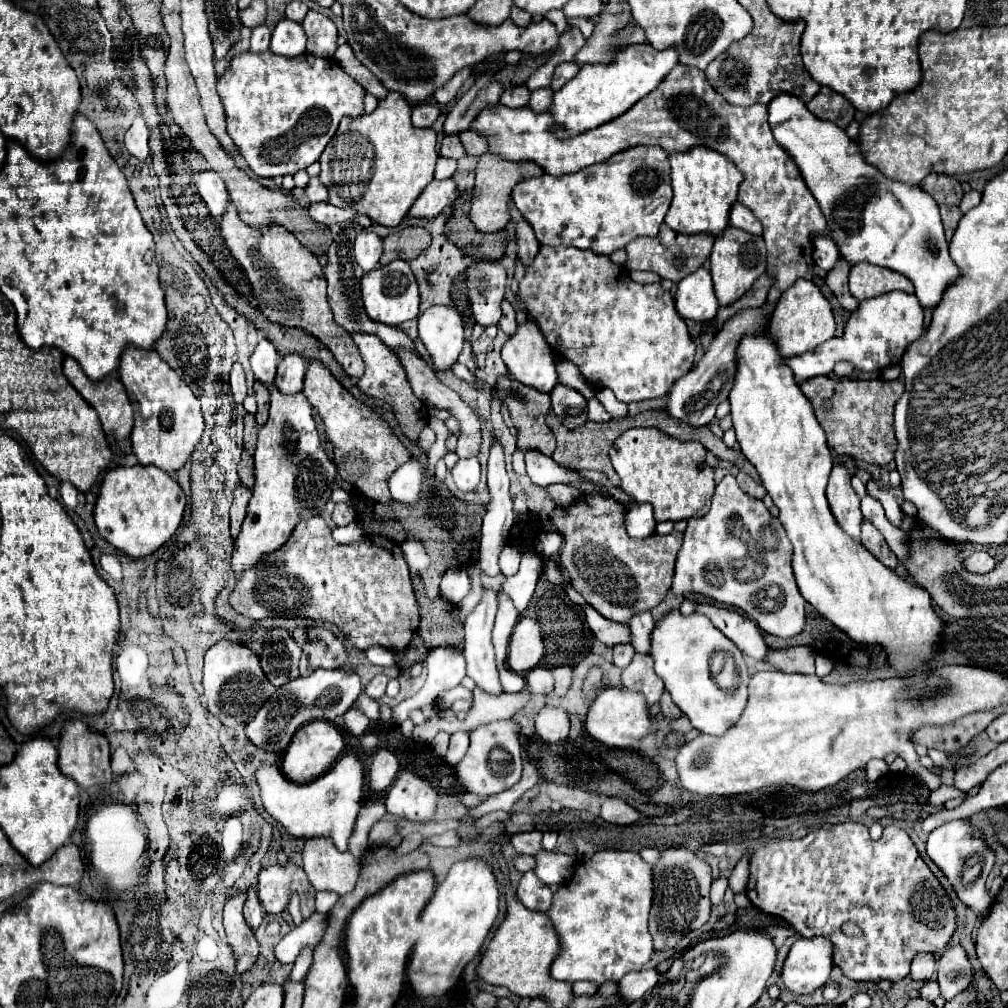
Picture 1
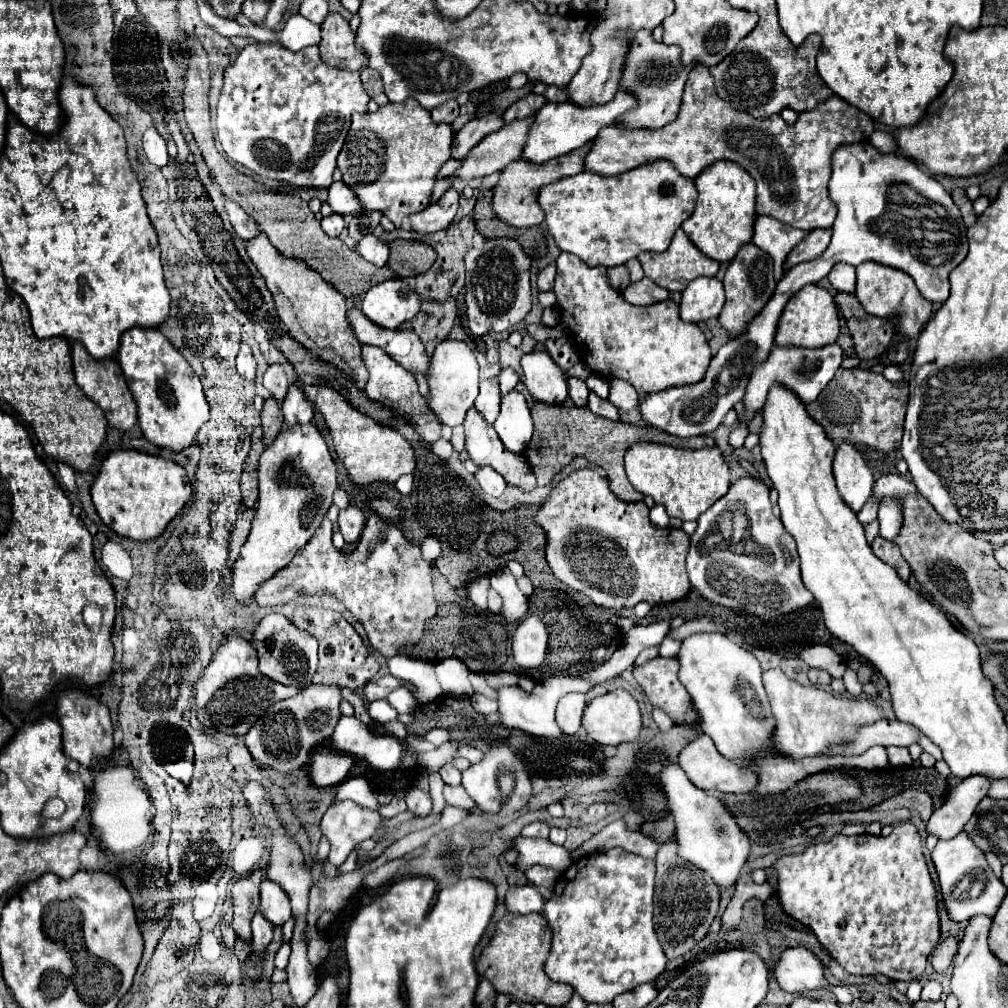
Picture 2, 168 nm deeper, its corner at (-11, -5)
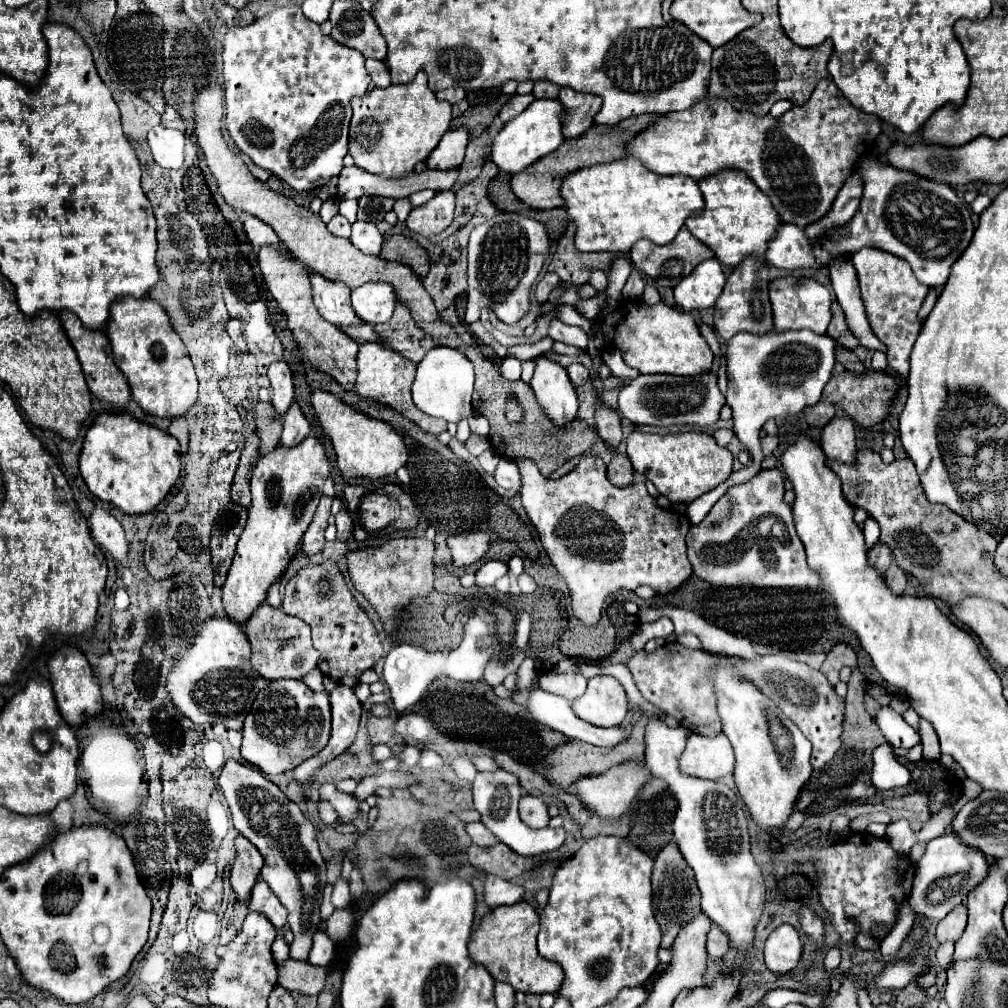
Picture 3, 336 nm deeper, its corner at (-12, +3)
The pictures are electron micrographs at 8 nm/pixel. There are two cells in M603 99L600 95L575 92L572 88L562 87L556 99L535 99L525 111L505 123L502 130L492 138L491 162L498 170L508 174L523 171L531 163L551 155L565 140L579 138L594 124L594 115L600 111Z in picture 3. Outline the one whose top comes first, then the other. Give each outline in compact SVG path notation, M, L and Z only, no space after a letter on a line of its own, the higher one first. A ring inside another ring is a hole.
M562 87L557 98L565 108L563 133L565 140L579 138L594 124L594 115L600 111L603 99L600 95L575 92L572 88Z
M558 98L535 99L525 111L514 119L505 123L502 130L492 138L491 162L498 167L498 170L508 174L523 171L531 163L542 159L546 155L551 155L558 147L563 146L565 138L563 133L563 118L565 118L565 108Z

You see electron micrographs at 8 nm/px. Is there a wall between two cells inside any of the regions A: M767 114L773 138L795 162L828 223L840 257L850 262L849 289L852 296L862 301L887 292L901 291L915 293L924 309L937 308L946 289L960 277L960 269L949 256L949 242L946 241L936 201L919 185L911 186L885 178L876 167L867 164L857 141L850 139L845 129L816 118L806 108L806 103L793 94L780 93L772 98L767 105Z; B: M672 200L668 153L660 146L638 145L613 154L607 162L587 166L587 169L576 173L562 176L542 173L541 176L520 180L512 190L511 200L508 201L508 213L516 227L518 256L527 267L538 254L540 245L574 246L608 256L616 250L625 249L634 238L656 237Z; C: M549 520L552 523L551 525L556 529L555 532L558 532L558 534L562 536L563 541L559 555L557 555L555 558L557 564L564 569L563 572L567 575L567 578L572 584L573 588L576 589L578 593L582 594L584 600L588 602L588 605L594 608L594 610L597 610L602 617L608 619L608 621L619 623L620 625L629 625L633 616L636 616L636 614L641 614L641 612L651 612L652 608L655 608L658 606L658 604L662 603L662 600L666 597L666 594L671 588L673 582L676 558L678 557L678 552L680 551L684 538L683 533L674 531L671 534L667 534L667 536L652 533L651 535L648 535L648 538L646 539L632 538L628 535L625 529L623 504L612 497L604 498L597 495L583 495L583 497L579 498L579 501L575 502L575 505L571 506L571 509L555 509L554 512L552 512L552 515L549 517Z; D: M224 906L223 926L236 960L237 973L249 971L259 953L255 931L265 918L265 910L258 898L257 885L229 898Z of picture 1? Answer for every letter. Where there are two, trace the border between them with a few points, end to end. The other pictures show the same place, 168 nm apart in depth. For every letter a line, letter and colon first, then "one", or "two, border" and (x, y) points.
A: two, border (851, 265), (860, 261), (869, 261), (893, 269), (910, 280), (915, 292)
B: two, border (511, 198), (515, 207), (533, 230), (540, 244)
C: one
D: two, border (246, 891), (242, 915), (254, 931)

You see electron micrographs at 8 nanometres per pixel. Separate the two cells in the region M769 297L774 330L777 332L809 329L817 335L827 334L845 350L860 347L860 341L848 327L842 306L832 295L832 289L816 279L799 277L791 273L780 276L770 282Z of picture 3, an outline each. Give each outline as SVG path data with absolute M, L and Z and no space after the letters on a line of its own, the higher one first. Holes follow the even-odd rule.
M788 273L770 282L769 297L774 330L777 332L809 329L817 335L826 334L832 319L831 303L834 300L832 289L828 286L810 277Z
M835 299L831 303L831 311L832 319L826 331L829 338L835 339L836 344L843 346L845 350L853 350L860 347L860 341L848 327L842 306Z

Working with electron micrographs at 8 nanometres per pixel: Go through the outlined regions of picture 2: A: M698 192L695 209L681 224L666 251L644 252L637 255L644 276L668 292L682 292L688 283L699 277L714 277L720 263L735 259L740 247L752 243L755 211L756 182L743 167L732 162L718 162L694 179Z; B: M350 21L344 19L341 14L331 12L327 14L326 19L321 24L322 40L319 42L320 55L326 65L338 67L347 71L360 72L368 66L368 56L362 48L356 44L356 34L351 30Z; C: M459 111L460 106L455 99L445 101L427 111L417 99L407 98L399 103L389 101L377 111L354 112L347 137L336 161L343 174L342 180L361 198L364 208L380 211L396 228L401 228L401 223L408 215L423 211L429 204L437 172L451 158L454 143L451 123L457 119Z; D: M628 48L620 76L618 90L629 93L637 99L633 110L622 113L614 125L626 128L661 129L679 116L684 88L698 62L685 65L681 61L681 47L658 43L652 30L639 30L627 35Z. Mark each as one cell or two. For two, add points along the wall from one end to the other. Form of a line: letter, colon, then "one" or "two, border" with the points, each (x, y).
A: two, border (680, 229), (702, 252), (719, 263)
B: one
C: two, border (430, 111), (430, 116), (434, 122), (443, 121), (450, 124)
D: one

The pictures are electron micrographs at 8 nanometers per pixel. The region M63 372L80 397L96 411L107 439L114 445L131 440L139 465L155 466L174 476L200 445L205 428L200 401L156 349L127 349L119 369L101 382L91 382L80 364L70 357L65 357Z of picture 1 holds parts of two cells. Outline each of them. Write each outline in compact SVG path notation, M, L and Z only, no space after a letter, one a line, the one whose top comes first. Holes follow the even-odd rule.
M127 349L116 372L133 407L134 427L129 440L139 465L155 466L174 476L200 445L205 428L200 401L156 349Z
M65 357L63 372L69 378L70 384L79 392L80 397L84 398L86 403L96 411L107 439L114 445L129 439L134 427L133 407L119 378L119 373L111 373L101 382L91 382L82 371L80 364L70 357Z

